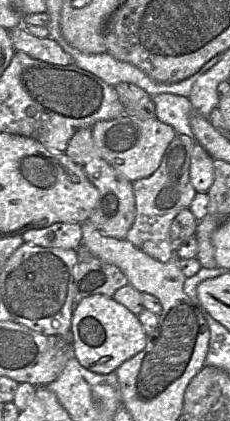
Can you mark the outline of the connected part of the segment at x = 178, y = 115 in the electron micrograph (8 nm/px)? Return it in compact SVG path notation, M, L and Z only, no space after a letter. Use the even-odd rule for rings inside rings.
M162 93L152 97L156 109L156 118L171 126L177 134L191 138L190 115L193 107L187 97Z

